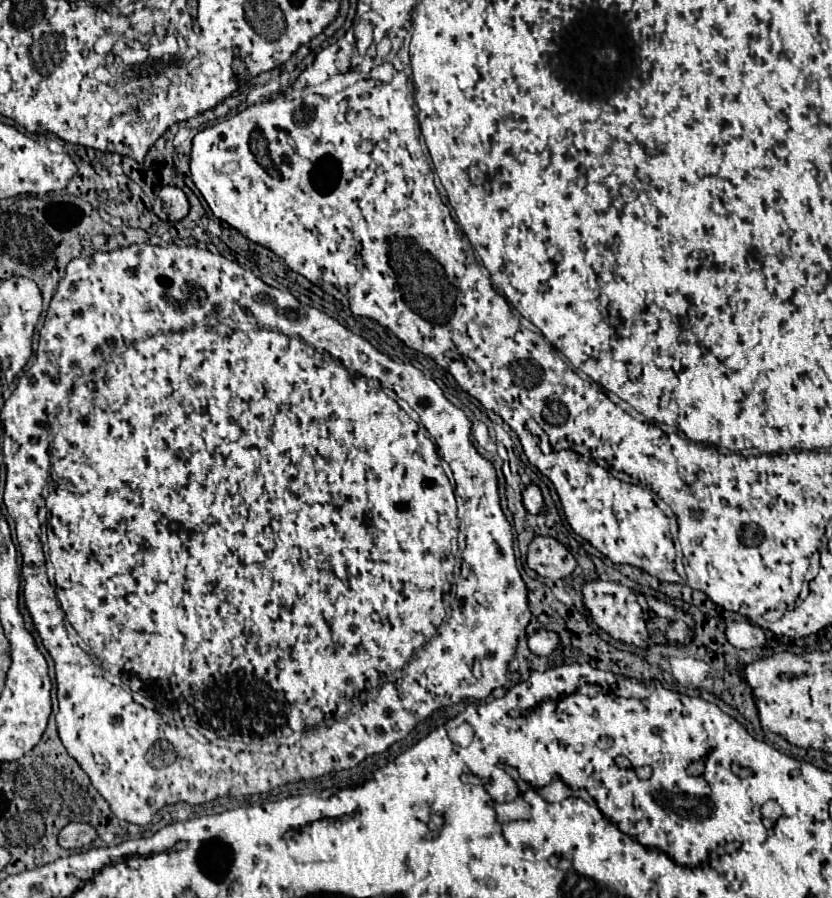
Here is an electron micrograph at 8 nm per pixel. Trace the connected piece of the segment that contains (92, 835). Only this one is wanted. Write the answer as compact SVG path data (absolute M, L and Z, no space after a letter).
M67 824L59 832L59 846L61 848L83 848L89 846L97 838L97 832L89 824Z

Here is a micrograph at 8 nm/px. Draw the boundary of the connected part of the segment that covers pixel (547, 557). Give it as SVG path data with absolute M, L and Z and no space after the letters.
M535 536L529 544L527 566L545 578L565 578L575 570L577 562L555 538Z

